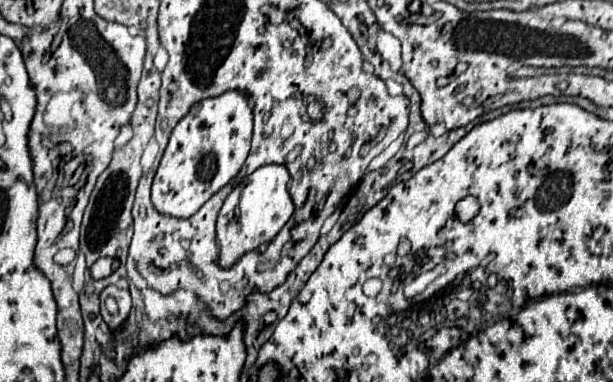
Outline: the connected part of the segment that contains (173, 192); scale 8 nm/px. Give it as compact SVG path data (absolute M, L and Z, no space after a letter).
M227 90L221 96L193 104L189 114L175 124L169 136L151 186L153 206L173 218L193 216L217 190L237 176L249 154L251 134L253 110L243 92Z

